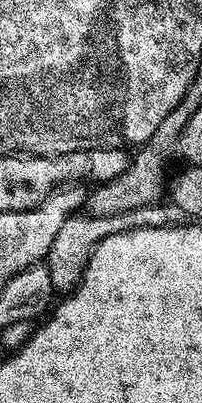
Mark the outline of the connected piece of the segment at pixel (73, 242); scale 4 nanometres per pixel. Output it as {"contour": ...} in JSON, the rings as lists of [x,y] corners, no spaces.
{"contour":[[[161,206],[131,209],[120,215],[107,217],[97,217],[90,213],[68,215],[65,225],[61,225],[61,230],[53,240],[53,249],[49,249],[45,260],[45,265],[49,269],[49,277],[53,281],[56,292],[70,293],[79,286],[79,282],[83,280],[89,257],[95,251],[96,243],[105,241],[105,237],[113,237],[122,231],[132,231],[135,227],[162,227],[170,224],[172,222],[171,215]]]}

